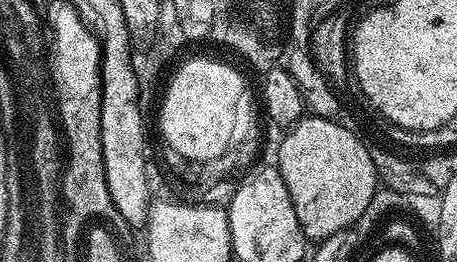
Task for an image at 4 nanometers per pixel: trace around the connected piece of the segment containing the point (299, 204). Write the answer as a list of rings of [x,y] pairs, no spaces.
[[[319,115],[301,116],[295,125],[280,141],[280,150],[276,153],[275,168],[280,170],[286,183],[286,191],[290,191],[290,199],[294,203],[294,211],[298,215],[298,223],[302,227],[305,238],[309,242],[319,243],[330,239],[335,232],[343,229],[351,230],[359,222],[364,206],[372,198],[372,165],[369,164],[364,145],[352,129],[338,129],[328,125]]]

